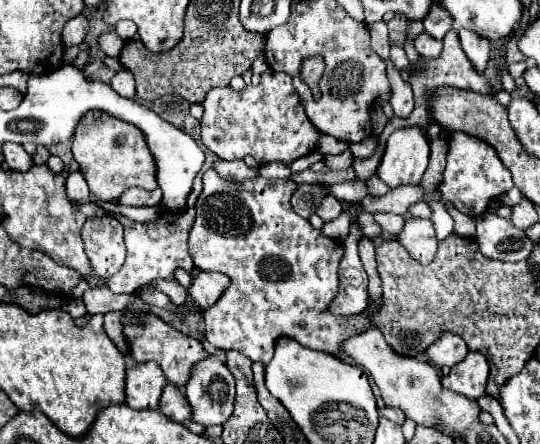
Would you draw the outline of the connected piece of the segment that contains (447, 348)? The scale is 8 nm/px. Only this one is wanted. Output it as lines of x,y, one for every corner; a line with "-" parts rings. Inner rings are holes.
445,332
445,336
439,336
437,342
433,342
427,350
427,358
429,362
433,362
435,366
455,366
457,362
461,362
467,356
469,348
465,344
465,340
461,340
461,336
455,336
453,332

